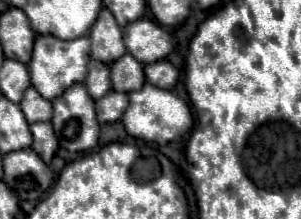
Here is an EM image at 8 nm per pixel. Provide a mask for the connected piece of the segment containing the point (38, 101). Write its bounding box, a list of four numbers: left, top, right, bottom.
[20,87,52,123]

